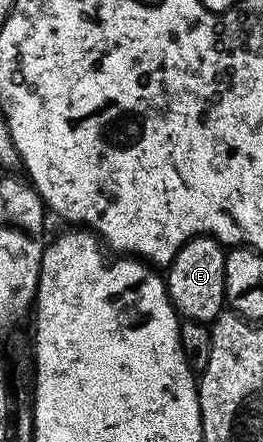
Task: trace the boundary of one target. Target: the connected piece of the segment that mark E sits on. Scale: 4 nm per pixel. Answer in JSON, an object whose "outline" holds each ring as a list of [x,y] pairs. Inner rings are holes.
{"outline":[[[193,236],[175,254],[167,266],[164,281],[169,289],[169,301],[178,317],[209,324],[226,307],[225,254],[223,245],[211,236]]]}

